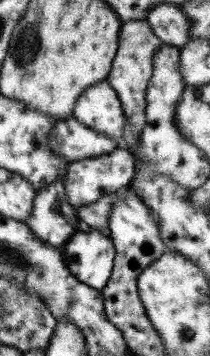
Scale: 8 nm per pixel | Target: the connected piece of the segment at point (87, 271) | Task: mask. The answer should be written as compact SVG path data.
M78 229L61 247L70 273L78 281L101 290L113 273L115 247L108 230L83 232Z

